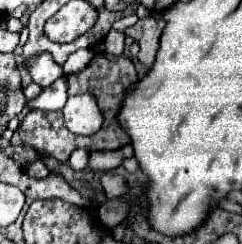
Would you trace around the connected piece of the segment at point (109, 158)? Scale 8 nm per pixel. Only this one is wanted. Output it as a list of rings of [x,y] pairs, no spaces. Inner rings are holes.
[[[121,147],[117,151],[97,151],[91,155],[91,161],[85,171],[111,171],[117,169],[127,157],[133,157],[133,147]]]

